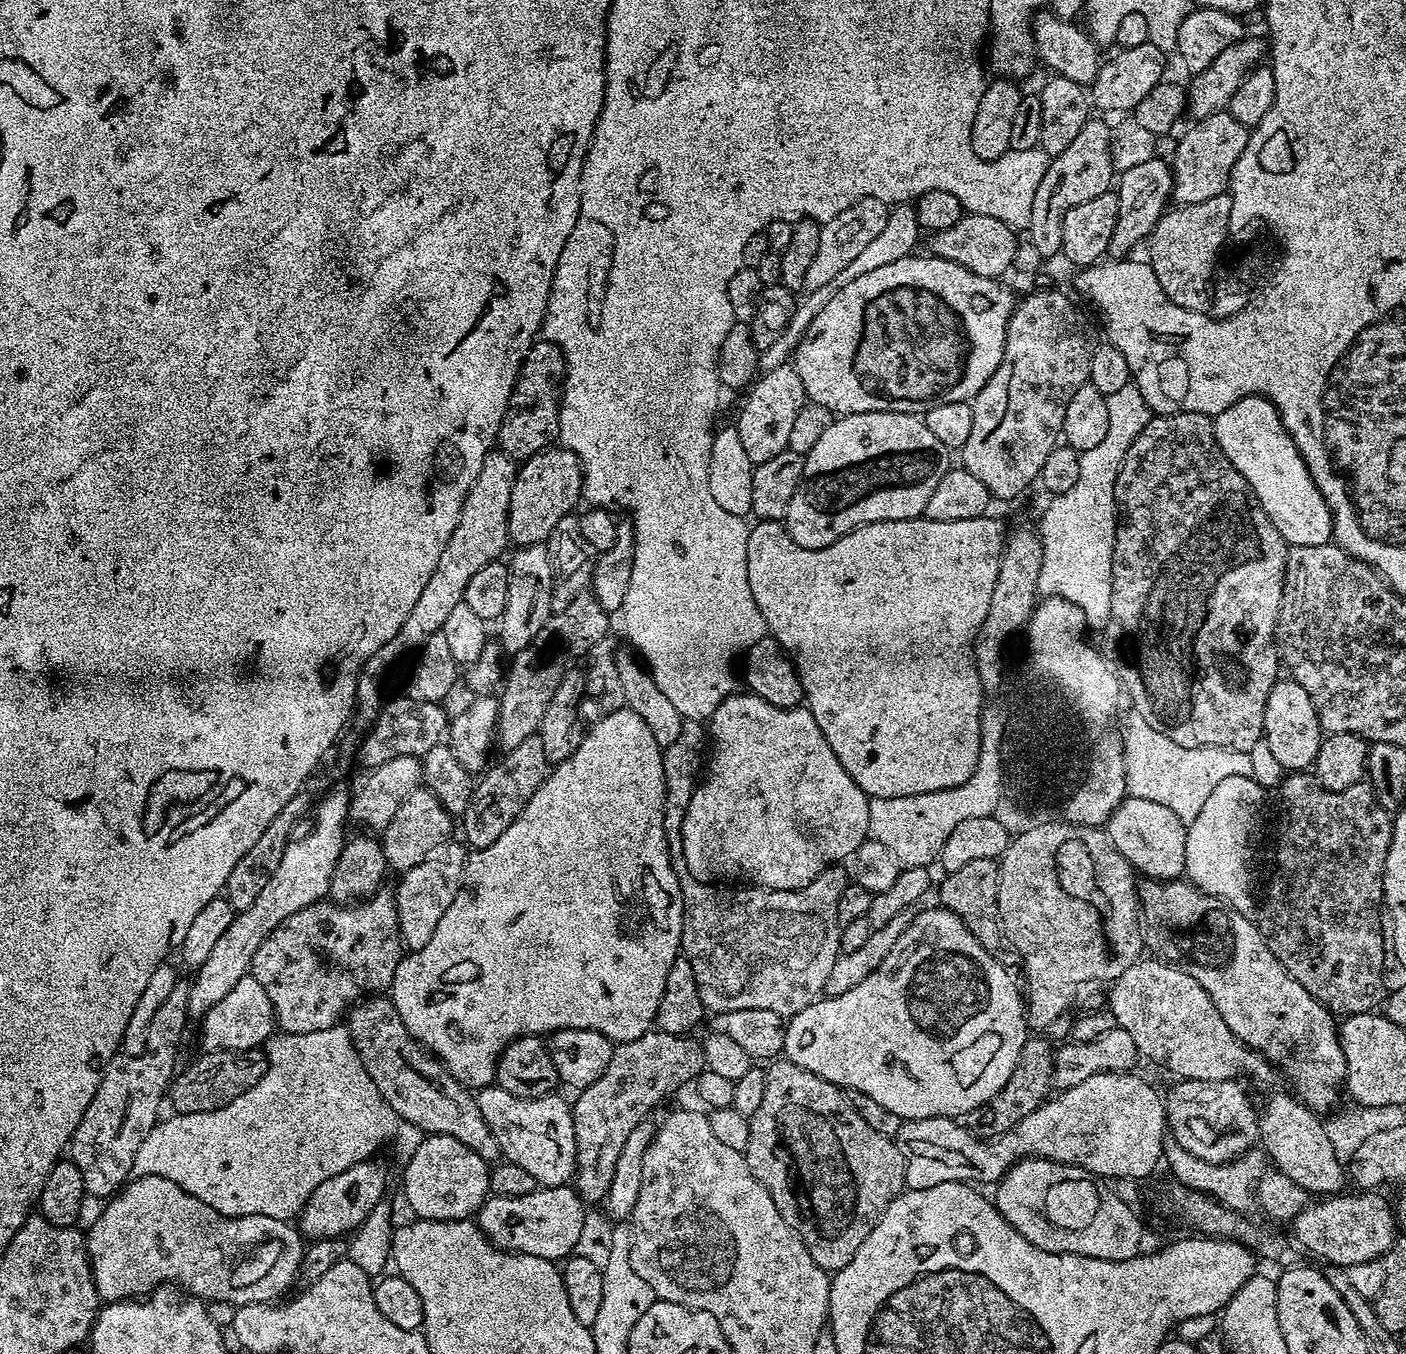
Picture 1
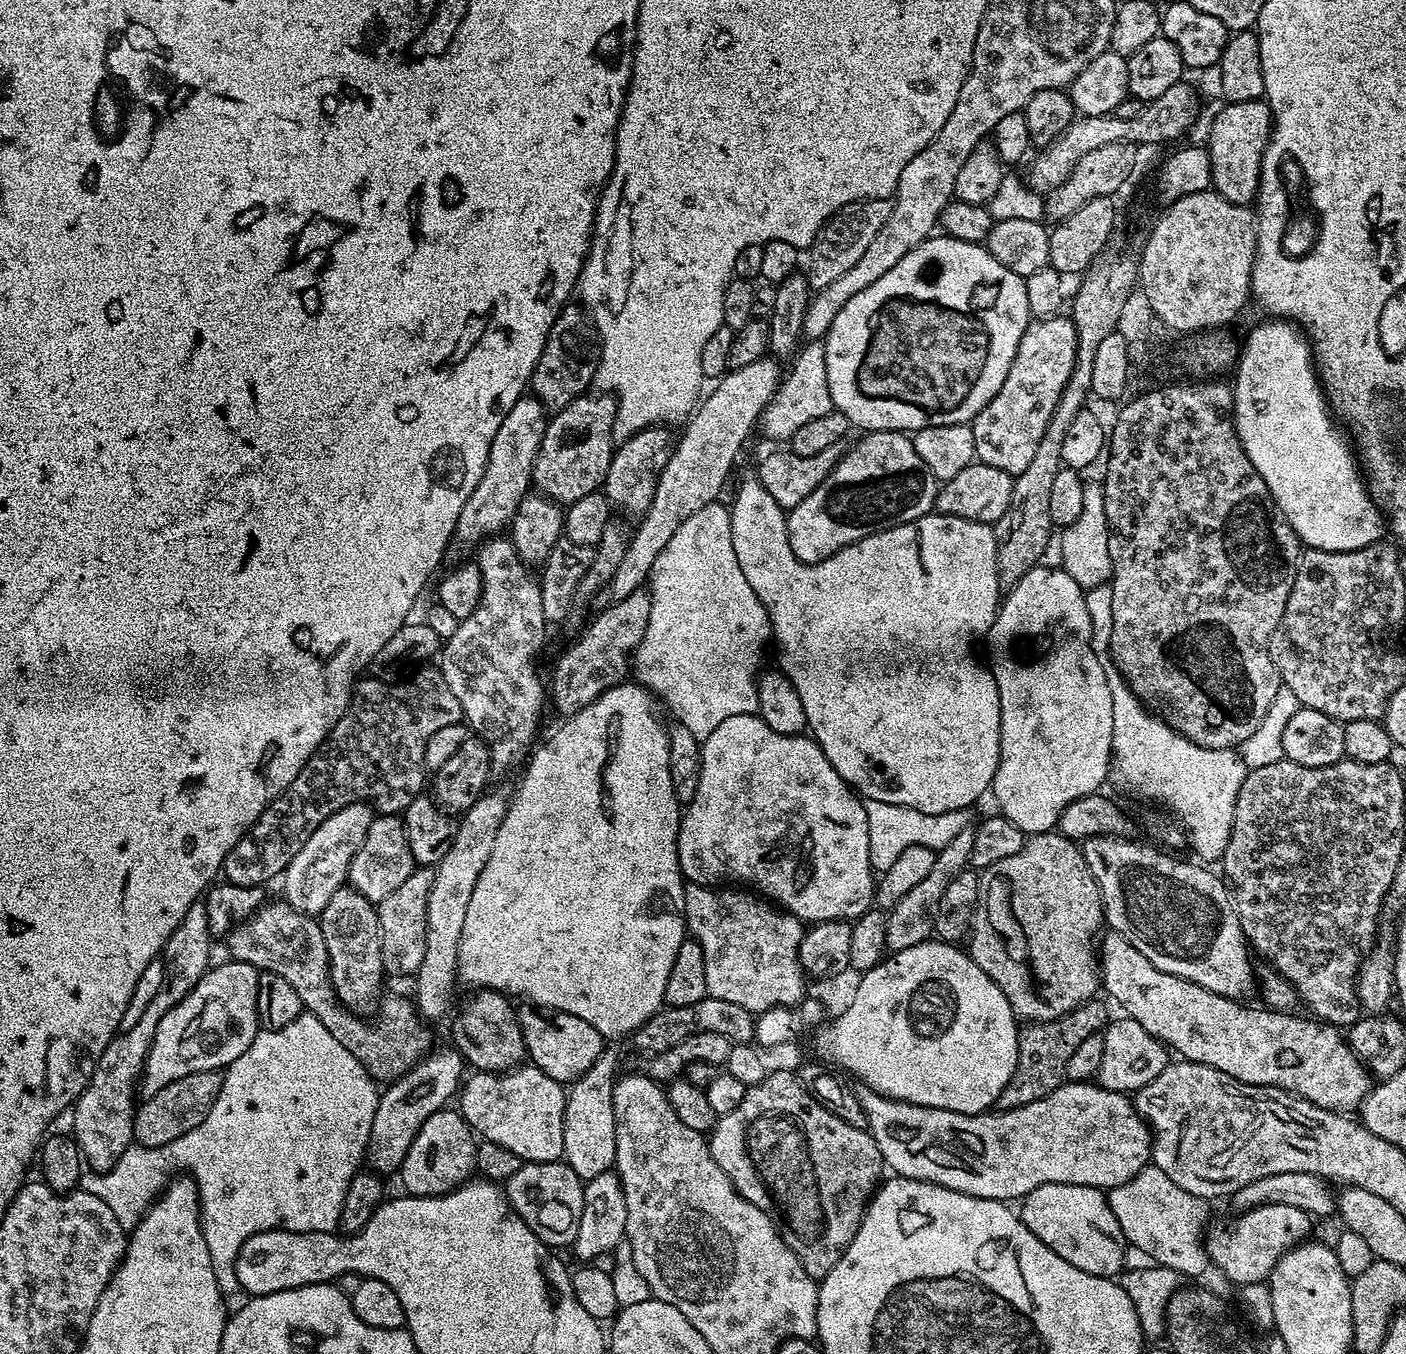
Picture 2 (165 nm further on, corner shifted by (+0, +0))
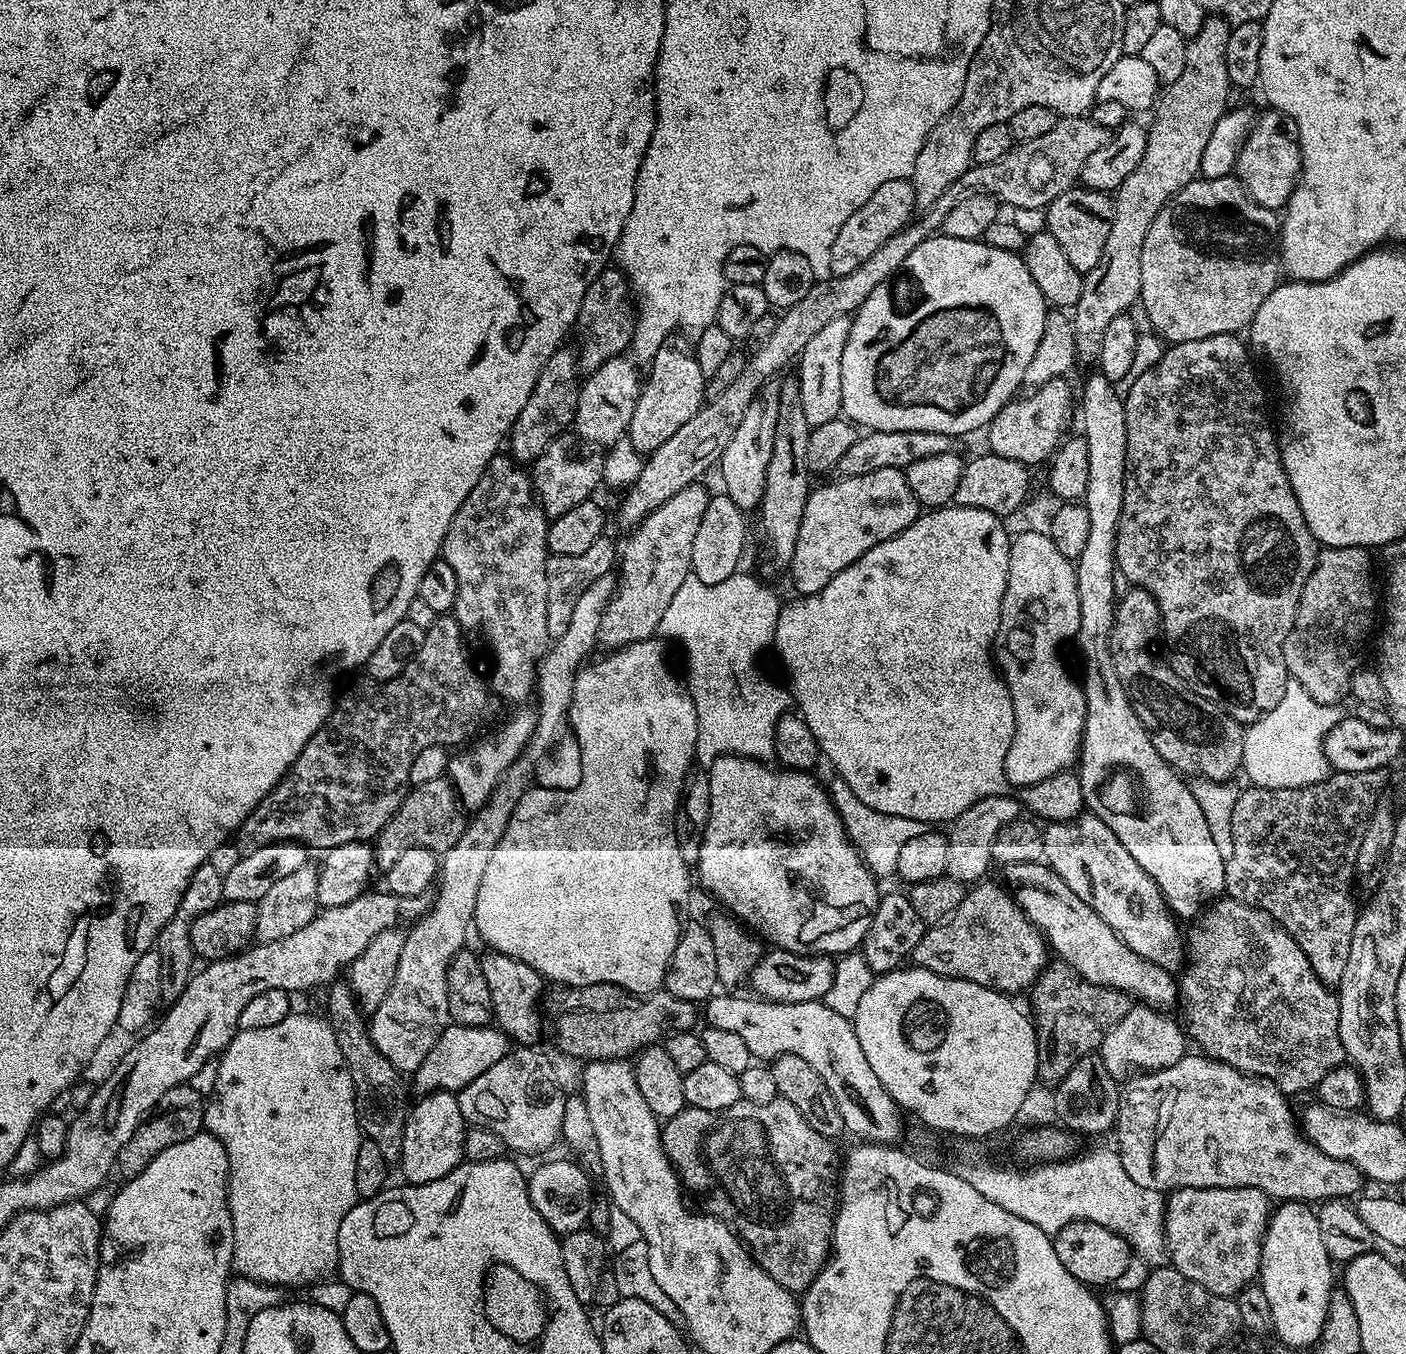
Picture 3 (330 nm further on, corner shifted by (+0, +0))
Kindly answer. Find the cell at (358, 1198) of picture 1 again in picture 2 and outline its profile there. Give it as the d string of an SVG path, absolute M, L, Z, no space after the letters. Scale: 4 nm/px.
M455 1047L439 1048L429 1053L420 1060L419 1063L407 1072L405 1076L399 1076L397 1080L391 1081L388 1088L379 1093L376 1113L374 1114L374 1126L372 1136L368 1142L368 1151L366 1153L367 1163L371 1171L376 1174L385 1174L384 1172L399 1173L402 1162L426 1118L430 1114L441 1111L448 1099L455 1097L462 1087L462 1081L465 1079L466 1061Z

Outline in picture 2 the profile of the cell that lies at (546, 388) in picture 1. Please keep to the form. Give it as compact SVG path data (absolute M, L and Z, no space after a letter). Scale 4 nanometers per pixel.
M569 302L554 318L554 326L550 326L546 346L542 346L542 354L532 372L531 395L549 413L561 412L570 406L570 402L574 402L574 398L585 395L593 387L599 361L600 342L583 307L579 303Z

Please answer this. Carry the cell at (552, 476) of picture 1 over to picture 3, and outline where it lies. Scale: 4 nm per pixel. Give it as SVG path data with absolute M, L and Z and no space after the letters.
M621 354L610 358L605 364L598 366L598 370L583 377L574 421L577 437L580 435L588 444L604 444L603 446L625 439L630 418L634 418L634 406L640 397L642 383L641 369L639 372L635 366L637 367L627 355Z

